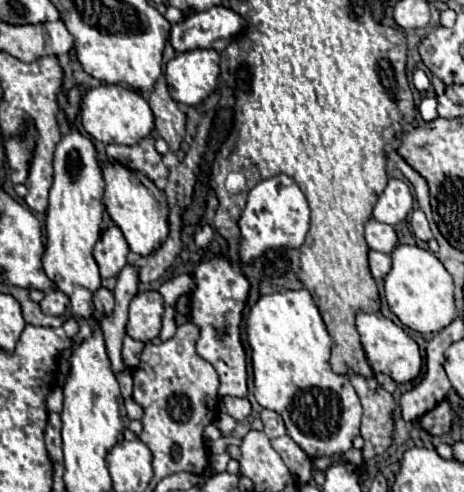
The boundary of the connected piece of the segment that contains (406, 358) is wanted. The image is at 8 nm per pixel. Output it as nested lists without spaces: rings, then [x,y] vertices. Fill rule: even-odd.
[[[358,312],[356,314],[356,330],[360,332],[364,354],[374,372],[388,374],[394,382],[408,382],[418,376],[420,366],[422,366],[418,344],[408,334],[404,334],[404,330],[400,326],[396,326],[392,320],[384,318],[382,314]]]

